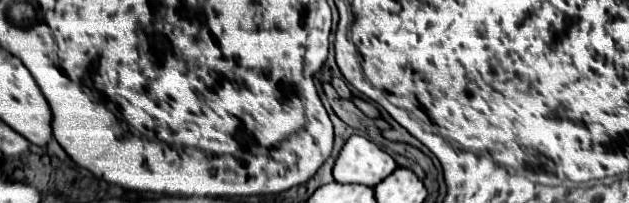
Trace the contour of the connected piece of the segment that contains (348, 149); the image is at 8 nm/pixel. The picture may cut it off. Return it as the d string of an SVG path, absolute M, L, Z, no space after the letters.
M351 136L335 162L333 176L341 184L347 182L347 184L377 186L395 168L397 162L377 144L373 144L363 136Z

